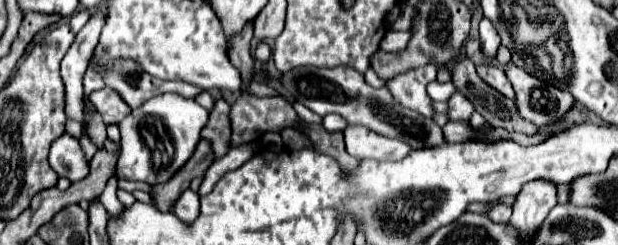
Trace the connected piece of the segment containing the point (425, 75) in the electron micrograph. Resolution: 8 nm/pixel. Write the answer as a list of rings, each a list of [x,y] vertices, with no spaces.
[[[423,66],[417,70],[409,70],[405,74],[399,74],[397,78],[387,82],[387,88],[391,88],[391,94],[395,100],[427,118],[433,116],[431,98],[427,96],[427,84],[433,82],[437,76],[435,66]]]

